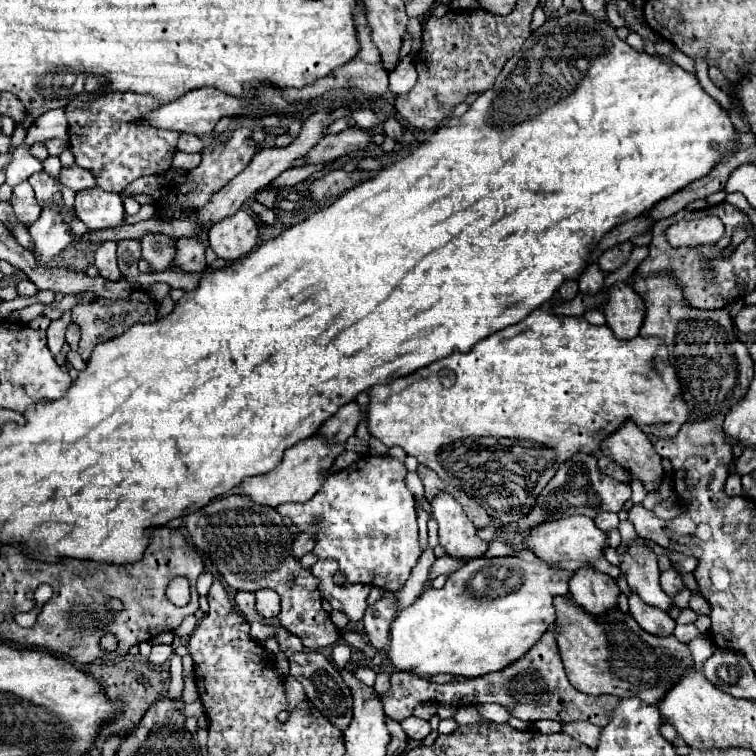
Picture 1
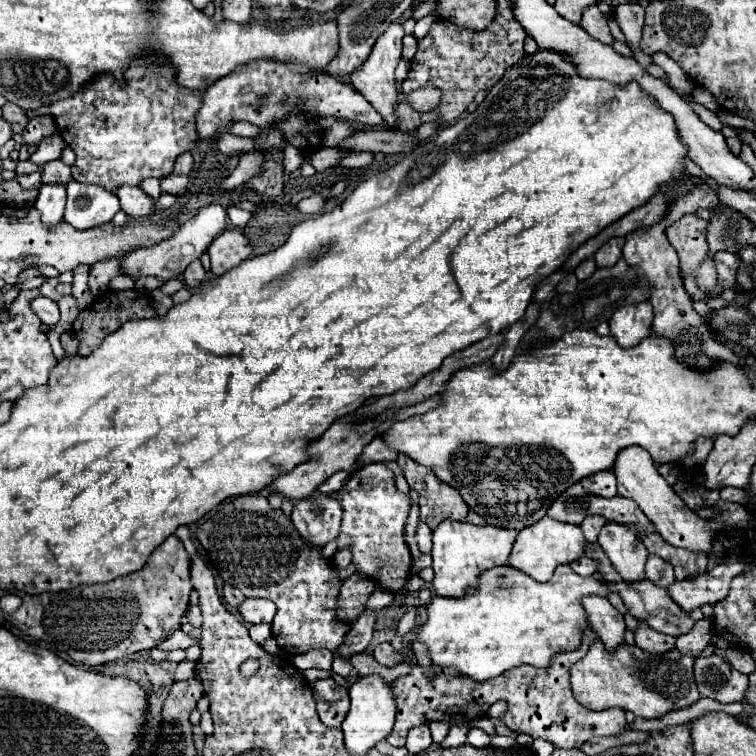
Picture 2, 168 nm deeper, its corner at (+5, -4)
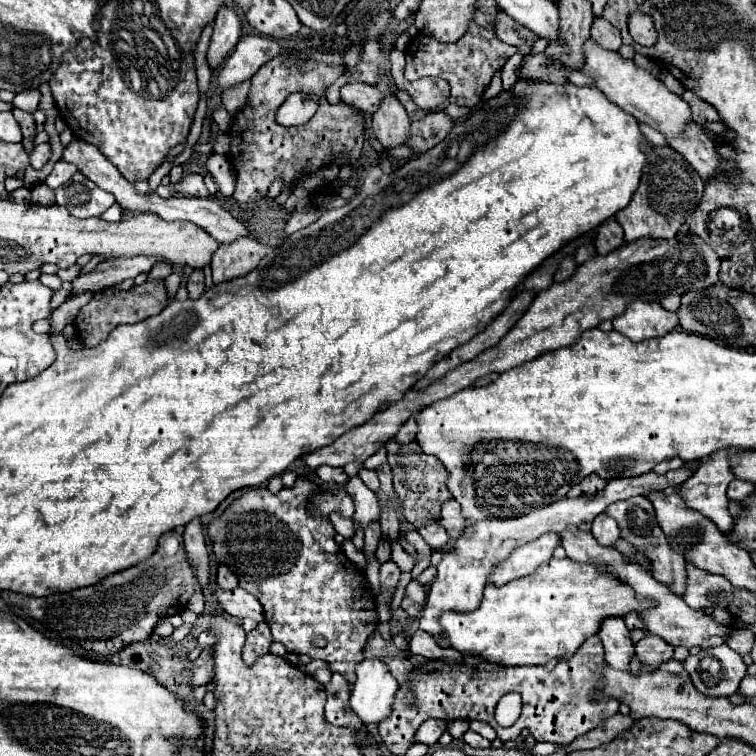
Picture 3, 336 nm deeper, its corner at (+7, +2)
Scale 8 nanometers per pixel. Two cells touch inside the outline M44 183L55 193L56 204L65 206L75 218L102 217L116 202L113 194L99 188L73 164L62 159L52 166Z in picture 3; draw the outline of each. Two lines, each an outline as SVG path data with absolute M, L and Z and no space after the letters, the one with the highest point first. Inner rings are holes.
M59 159L58 162L52 166L50 174L47 175L44 183L47 184L51 192L56 193L56 190L67 183L75 172L78 172L78 170L73 164Z
M79 171L56 190L55 197L57 205L65 206L71 215L80 219L102 217L116 202L113 194L99 188Z

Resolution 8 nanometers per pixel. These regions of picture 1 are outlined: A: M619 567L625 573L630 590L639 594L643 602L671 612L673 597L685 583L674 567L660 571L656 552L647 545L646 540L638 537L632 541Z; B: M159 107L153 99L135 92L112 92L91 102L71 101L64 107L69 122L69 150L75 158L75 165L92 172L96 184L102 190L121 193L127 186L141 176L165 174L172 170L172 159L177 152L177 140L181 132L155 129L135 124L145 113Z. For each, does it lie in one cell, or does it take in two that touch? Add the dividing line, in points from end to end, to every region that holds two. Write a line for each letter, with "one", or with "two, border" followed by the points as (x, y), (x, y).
A: two, border (661, 572), (659, 584), (667, 593), (673, 596)
B: one

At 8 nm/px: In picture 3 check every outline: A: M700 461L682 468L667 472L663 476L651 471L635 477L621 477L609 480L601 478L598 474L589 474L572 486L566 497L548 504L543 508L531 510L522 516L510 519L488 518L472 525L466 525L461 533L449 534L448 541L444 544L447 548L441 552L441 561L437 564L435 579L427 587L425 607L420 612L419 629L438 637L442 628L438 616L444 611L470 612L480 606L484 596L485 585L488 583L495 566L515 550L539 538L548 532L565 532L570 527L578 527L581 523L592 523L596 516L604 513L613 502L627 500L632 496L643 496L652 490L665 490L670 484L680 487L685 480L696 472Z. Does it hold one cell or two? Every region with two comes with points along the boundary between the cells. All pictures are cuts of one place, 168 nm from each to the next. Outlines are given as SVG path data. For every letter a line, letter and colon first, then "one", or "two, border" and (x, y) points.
A: two, border (610, 480), (603, 489), (590, 495), (566, 497)

